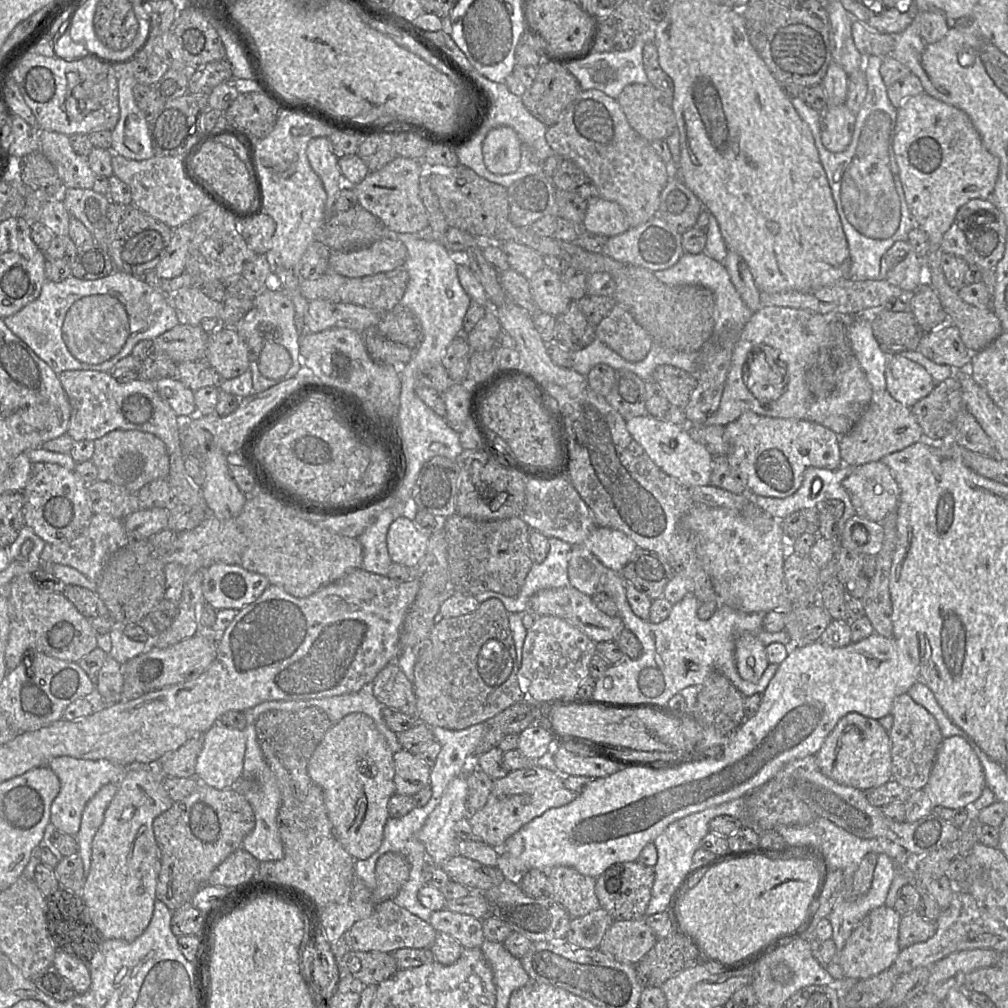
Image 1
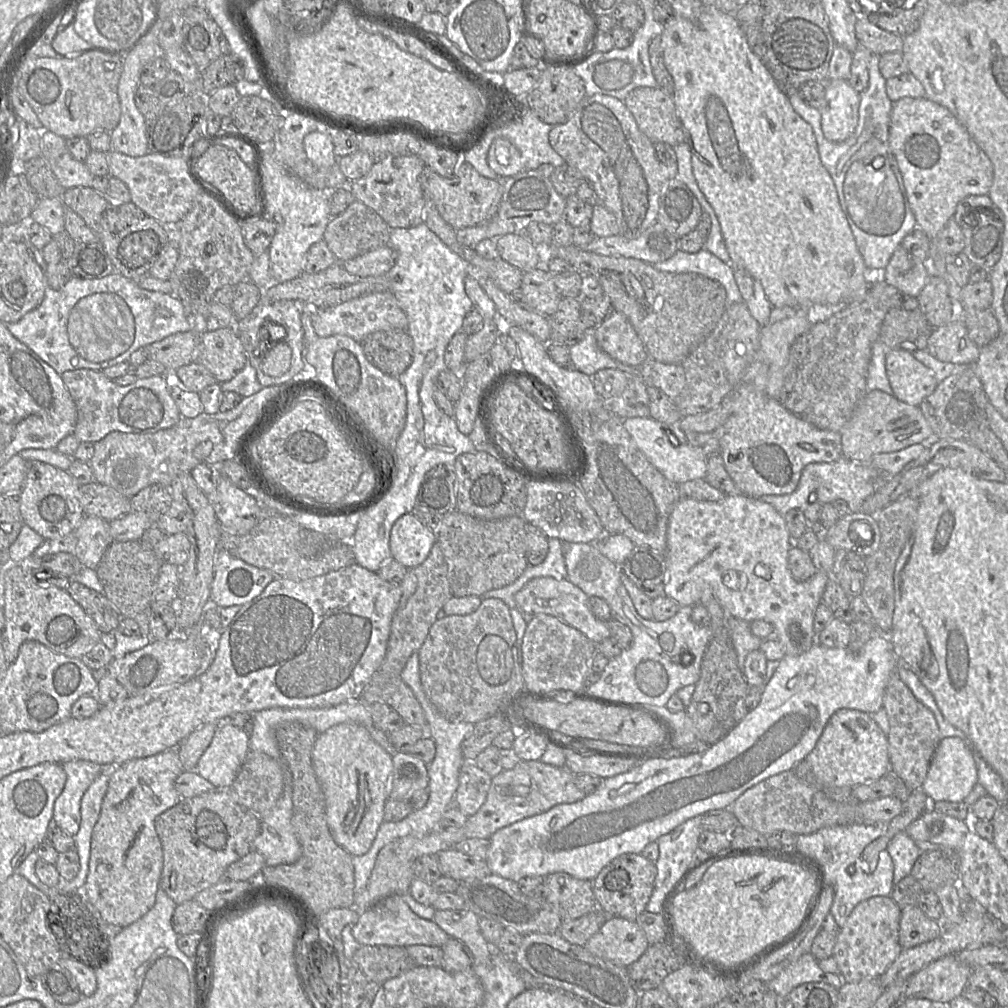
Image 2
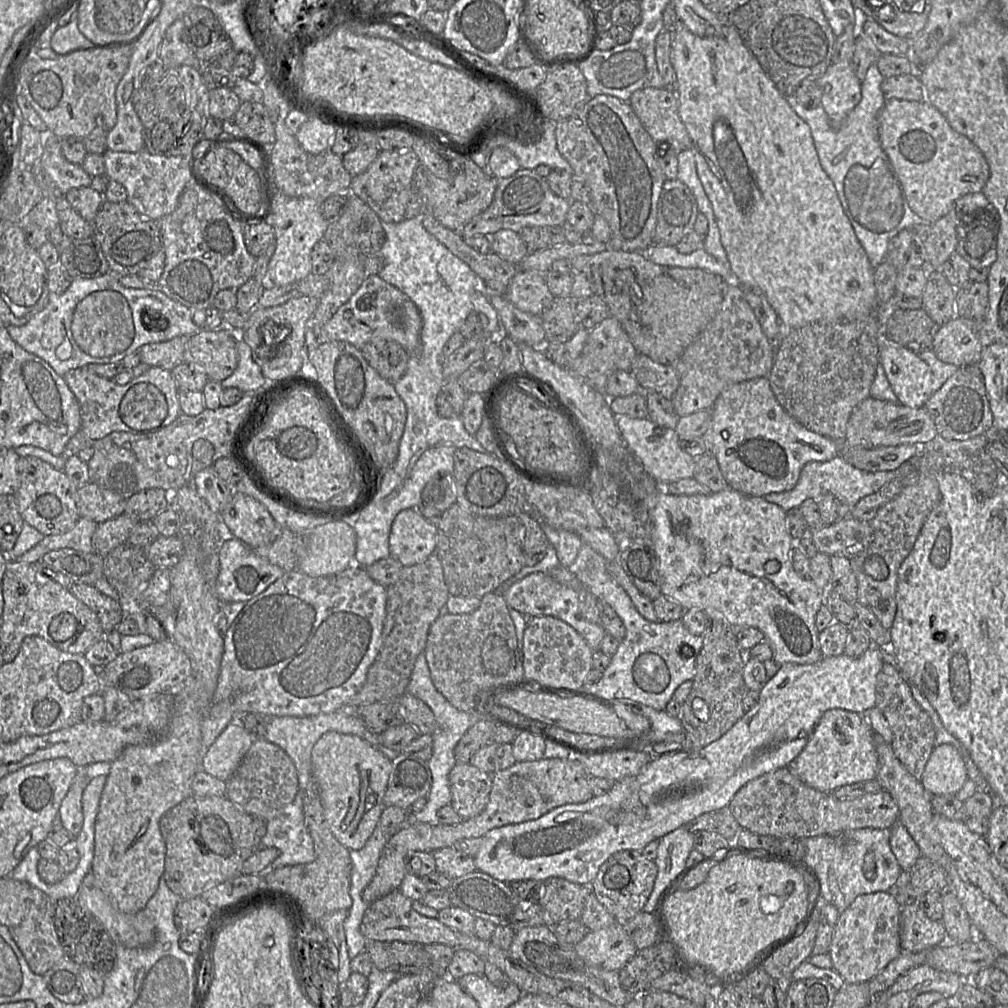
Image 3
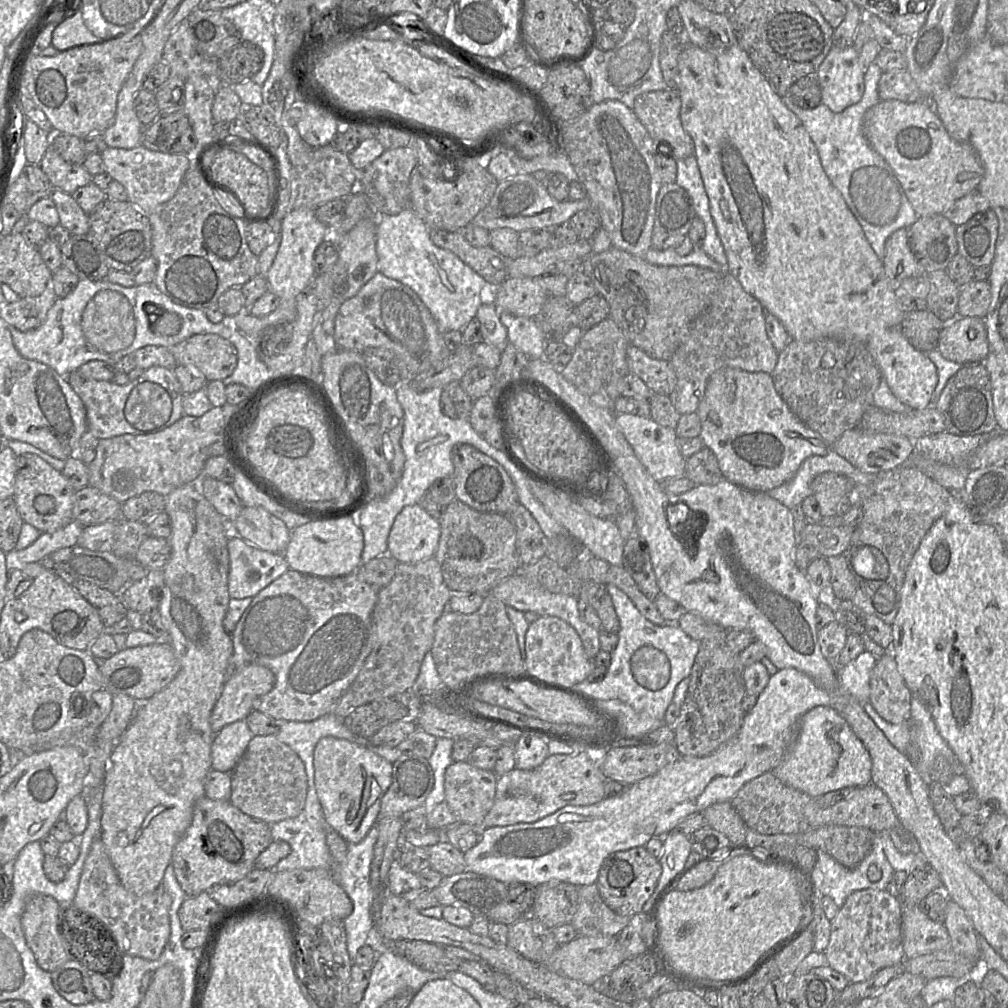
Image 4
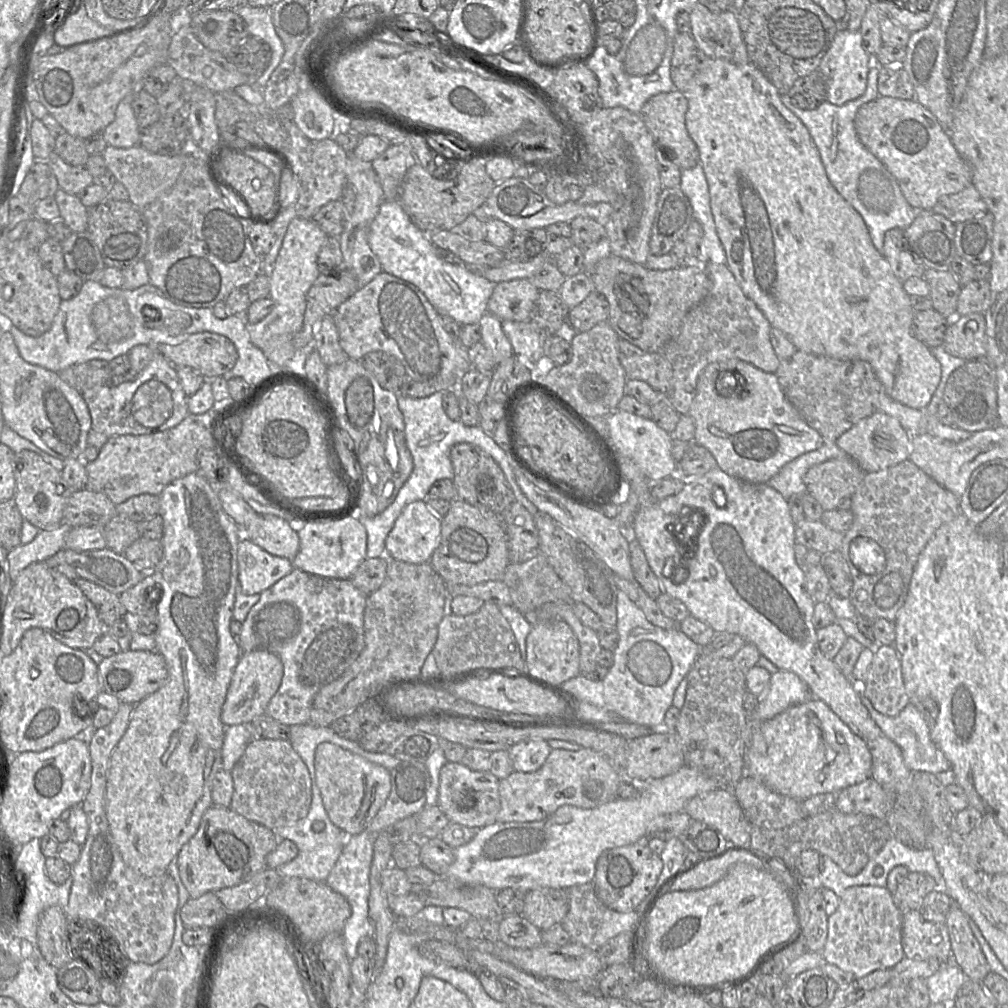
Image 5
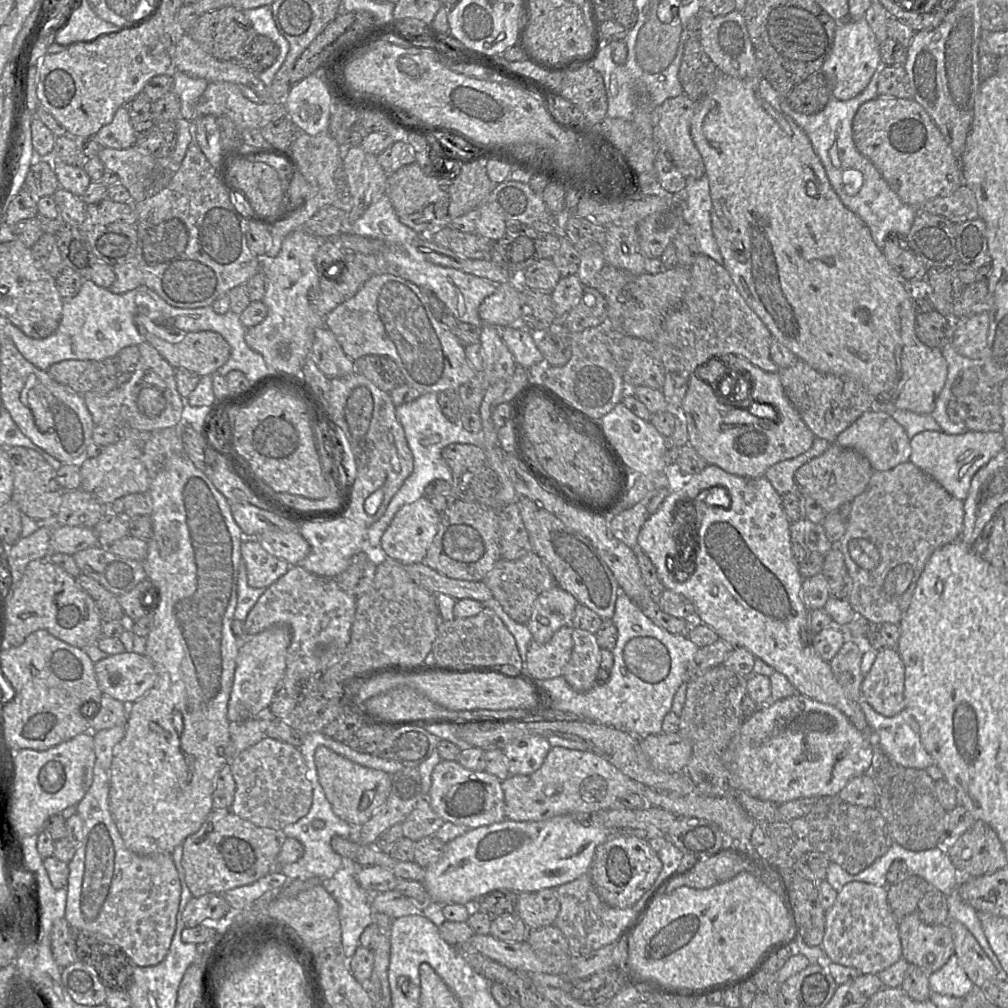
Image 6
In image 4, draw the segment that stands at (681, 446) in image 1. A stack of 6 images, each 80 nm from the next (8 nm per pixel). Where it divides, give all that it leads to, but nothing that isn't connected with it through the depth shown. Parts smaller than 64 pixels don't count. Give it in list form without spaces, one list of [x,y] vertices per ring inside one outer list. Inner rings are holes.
[[[616,414],[615,421],[636,457],[657,482],[664,482],[685,476],[686,458],[677,447],[675,429],[663,427],[650,417],[644,418],[631,414]]]

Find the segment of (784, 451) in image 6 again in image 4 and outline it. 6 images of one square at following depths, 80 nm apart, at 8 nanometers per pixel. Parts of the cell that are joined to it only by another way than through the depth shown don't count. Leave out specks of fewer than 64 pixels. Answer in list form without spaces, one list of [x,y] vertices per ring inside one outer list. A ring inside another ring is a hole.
[[[721,368],[707,381],[705,393],[696,410],[701,422],[699,438],[716,456],[719,468],[733,484],[753,492],[768,492],[790,480],[803,461],[811,456],[825,456],[832,446],[818,433],[804,425],[775,390],[772,375],[750,373],[736,368]]]

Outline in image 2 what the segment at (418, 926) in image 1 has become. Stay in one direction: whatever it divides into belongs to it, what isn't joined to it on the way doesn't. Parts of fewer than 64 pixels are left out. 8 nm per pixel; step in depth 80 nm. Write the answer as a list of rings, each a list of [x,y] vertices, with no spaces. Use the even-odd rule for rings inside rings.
[[[389,895],[360,913],[353,925],[352,934],[360,945],[386,945],[408,947],[427,945],[442,947],[450,936],[433,920],[426,920],[414,913],[401,895]]]

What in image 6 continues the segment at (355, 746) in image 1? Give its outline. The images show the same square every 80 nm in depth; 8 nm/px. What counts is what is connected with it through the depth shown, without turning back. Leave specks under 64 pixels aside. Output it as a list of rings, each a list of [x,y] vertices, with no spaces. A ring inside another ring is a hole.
[[[325,746],[315,750],[318,780],[333,812],[355,828],[361,827],[386,802],[391,790],[390,774],[356,764]]]

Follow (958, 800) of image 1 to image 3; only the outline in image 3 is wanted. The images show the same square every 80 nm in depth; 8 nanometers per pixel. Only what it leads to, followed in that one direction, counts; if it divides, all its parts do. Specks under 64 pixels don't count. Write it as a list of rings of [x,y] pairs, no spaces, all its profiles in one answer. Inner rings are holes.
[[[951,744],[935,746],[924,769],[921,783],[930,795],[955,795],[968,779],[964,761]]]

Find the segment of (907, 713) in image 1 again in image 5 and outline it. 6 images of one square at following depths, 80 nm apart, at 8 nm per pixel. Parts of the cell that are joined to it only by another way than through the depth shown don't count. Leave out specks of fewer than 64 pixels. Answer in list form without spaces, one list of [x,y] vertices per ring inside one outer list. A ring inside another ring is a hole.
[[[879,646],[869,666],[864,694],[879,713],[895,717],[910,702],[894,646]]]

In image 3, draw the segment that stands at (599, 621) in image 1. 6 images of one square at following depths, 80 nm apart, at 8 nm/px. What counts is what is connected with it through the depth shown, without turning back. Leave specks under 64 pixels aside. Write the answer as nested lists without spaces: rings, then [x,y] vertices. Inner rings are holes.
[[[542,572],[531,573],[511,585],[502,596],[508,606],[523,615],[550,615],[566,622],[585,639],[592,651],[600,650],[601,642],[606,634],[603,626],[584,619],[579,607],[579,593],[560,584],[550,575]]]

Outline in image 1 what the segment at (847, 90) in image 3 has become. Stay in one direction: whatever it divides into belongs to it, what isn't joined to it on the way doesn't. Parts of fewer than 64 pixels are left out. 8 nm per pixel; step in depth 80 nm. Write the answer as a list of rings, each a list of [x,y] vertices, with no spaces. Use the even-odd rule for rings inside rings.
[[[846,104],[827,107],[819,112],[823,145],[830,152],[843,152],[852,140],[856,114]]]

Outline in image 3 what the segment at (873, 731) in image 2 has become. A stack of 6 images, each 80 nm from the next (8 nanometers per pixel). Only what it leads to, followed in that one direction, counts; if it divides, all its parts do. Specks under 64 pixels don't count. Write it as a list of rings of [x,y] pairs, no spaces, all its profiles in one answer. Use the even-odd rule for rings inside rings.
[[[838,708],[827,710],[804,749],[788,767],[808,786],[822,792],[833,792],[844,785],[874,780],[878,773],[874,733],[859,713]]]

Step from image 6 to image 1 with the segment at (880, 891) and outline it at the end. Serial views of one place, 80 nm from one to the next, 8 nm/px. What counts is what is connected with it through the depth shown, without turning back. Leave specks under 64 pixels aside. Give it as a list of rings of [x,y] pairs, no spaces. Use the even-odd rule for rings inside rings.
[[[882,905],[871,910],[858,923],[838,953],[838,963],[846,978],[868,979],[892,966],[901,950],[898,944],[900,918],[901,915],[894,908]]]

